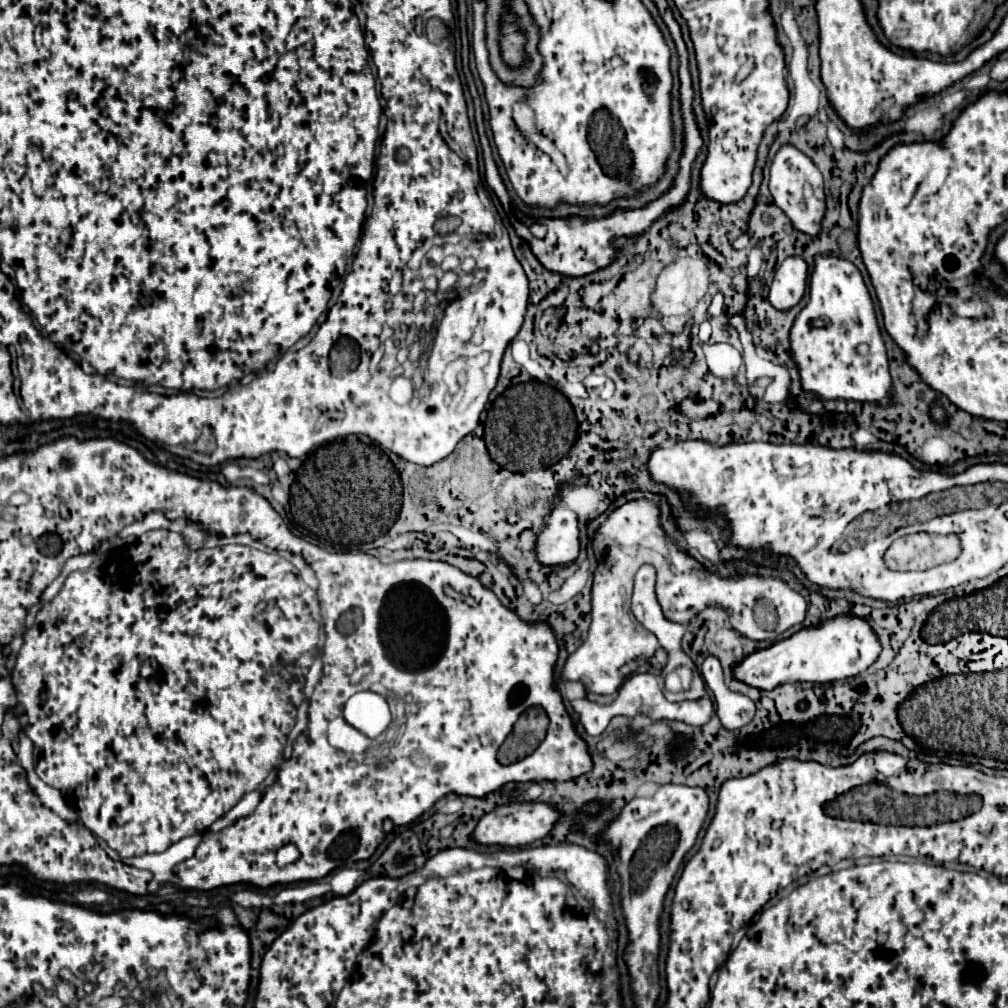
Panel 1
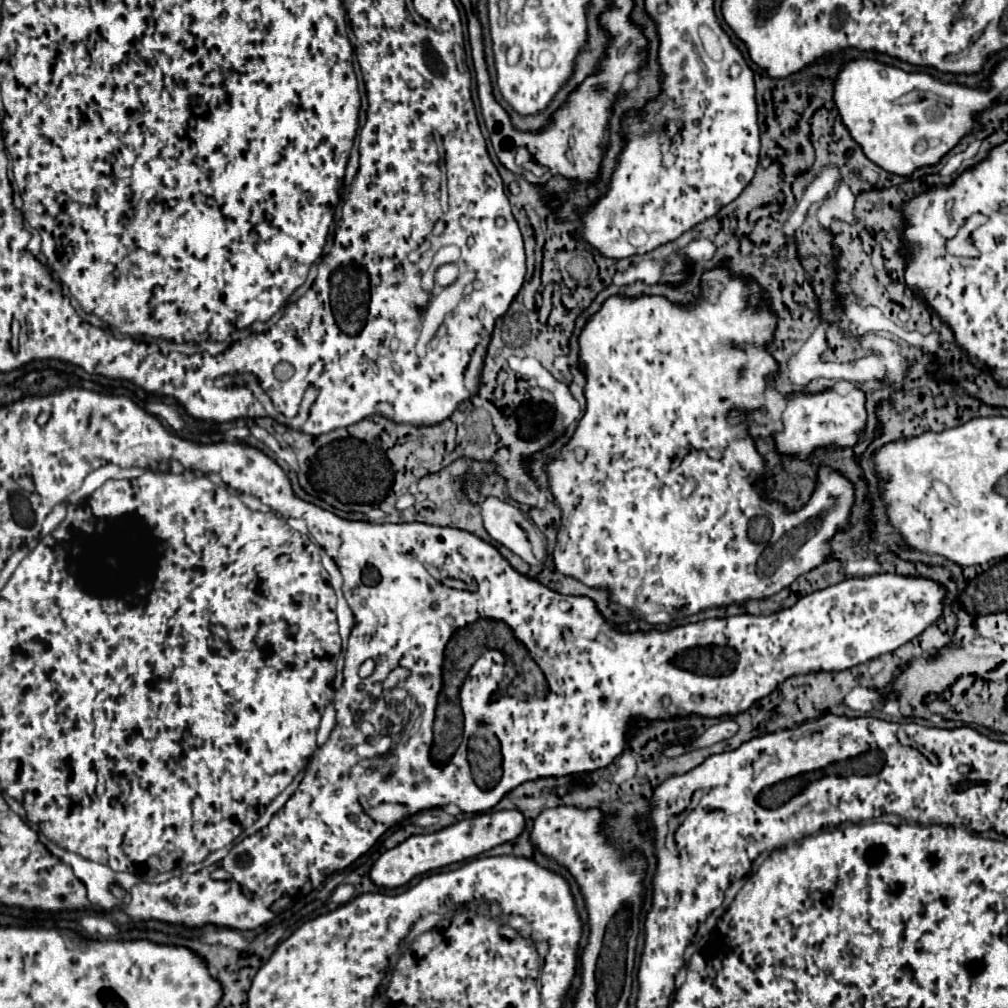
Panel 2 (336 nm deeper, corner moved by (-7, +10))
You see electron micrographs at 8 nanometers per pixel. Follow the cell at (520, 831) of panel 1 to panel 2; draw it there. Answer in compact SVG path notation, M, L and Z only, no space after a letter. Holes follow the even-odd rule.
M491 811L491 813L473 815L473 817L463 819L447 829L437 831L437 833L409 837L407 841L399 843L397 847L385 851L371 867L369 879L375 885L387 887L387 889L407 885L417 875L423 875L433 869L441 869L445 865L451 865L451 863L457 863L463 859L477 857L483 851L489 851L501 843L507 843L507 841L515 839L523 831L523 827L525 827L525 819L519 811Z

